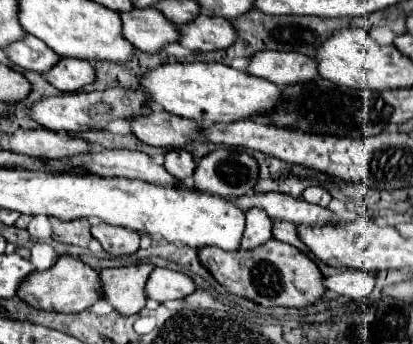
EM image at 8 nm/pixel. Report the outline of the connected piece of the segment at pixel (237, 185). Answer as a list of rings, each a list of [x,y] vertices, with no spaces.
[[[215,150],[201,158],[193,182],[201,192],[231,198],[247,194],[255,186],[257,174],[257,162],[247,152]]]

